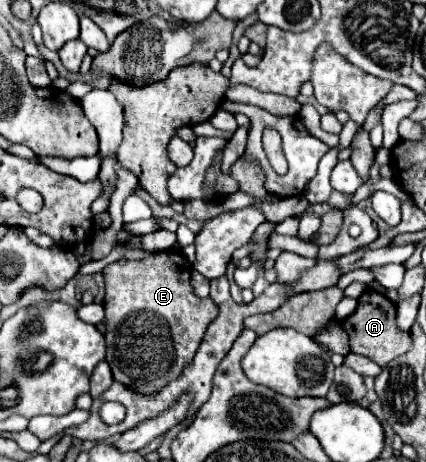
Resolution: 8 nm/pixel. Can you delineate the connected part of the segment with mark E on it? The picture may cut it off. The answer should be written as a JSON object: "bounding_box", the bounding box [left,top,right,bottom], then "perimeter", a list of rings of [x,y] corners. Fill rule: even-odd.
{"bounding_box":[104,252,218,394],"perimeter":[[[156,252],[142,262],[118,260],[104,268],[106,296],[104,296],[104,326],[106,326],[106,362],[114,380],[140,392],[154,394],[162,390],[170,380],[182,374],[182,368],[192,362],[192,356],[204,340],[208,324],[216,320],[218,308],[210,298],[196,298],[190,286],[192,266],[180,252]]]}

